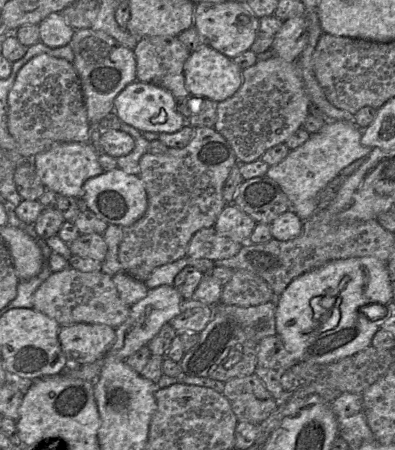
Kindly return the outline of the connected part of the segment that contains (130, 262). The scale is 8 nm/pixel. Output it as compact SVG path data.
M214 127L194 128L191 141L184 147L168 148L162 154L144 154L139 164L139 178L145 186L148 205L141 218L122 227L118 251L122 271L144 282L157 267L185 257L194 233L212 227L225 207L223 187L237 162L232 147Z

